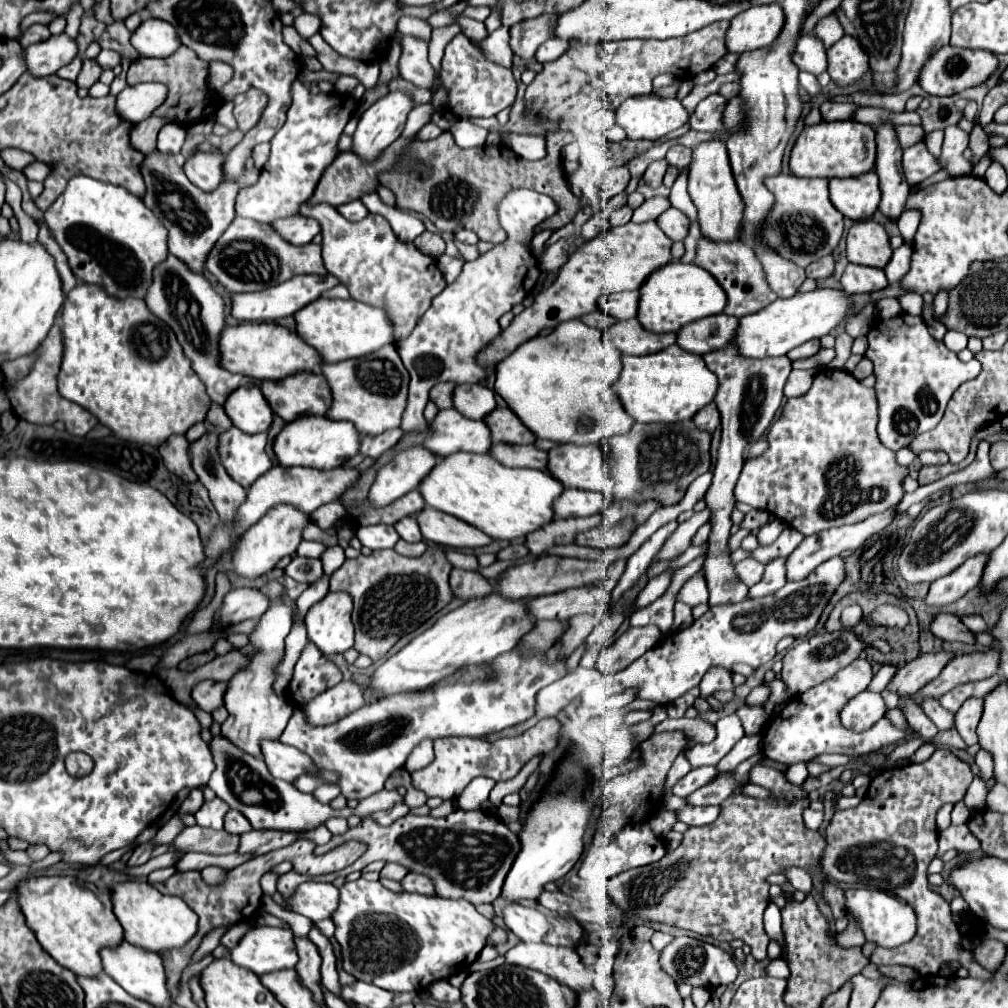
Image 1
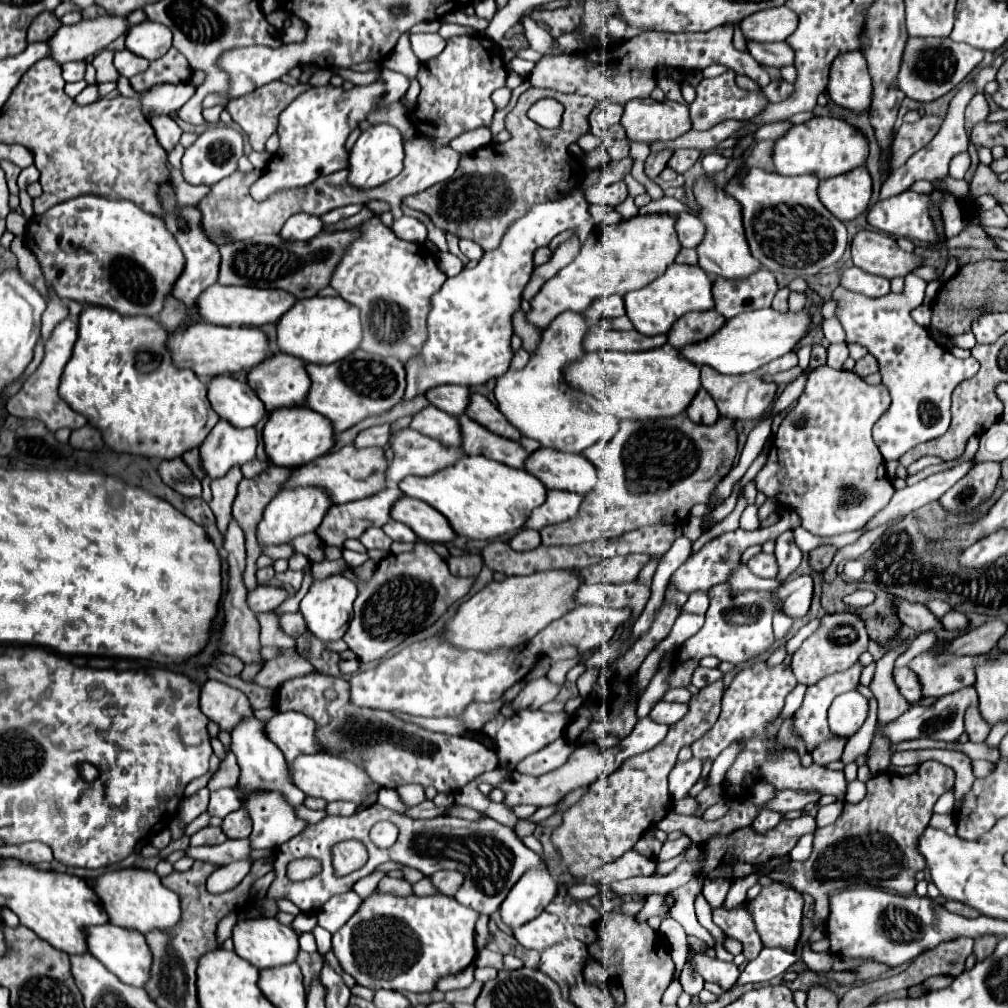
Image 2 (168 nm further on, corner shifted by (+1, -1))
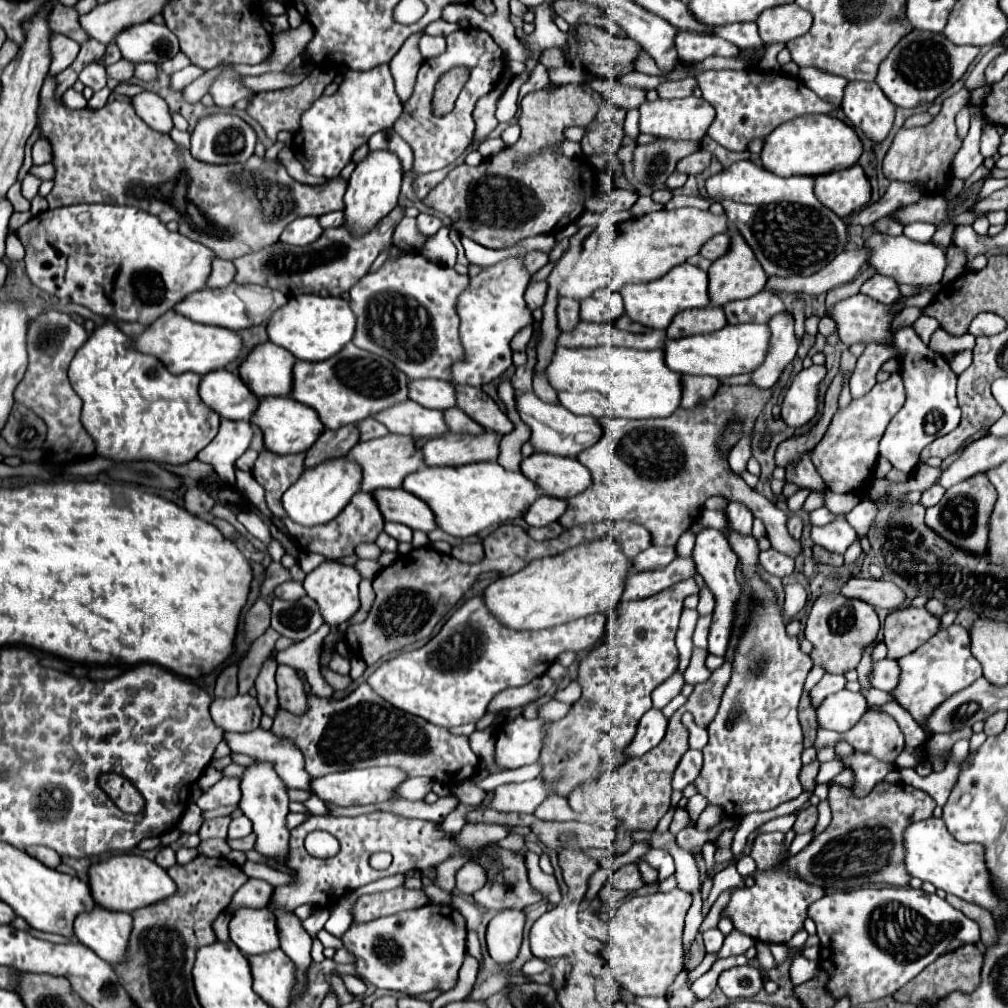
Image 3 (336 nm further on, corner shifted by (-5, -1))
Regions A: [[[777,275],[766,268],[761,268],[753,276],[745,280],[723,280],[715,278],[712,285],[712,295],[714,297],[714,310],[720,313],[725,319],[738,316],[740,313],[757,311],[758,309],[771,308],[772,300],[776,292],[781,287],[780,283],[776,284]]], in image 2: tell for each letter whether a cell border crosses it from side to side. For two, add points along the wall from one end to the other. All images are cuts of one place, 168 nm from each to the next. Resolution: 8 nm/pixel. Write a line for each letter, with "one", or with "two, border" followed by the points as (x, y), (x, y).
A: one

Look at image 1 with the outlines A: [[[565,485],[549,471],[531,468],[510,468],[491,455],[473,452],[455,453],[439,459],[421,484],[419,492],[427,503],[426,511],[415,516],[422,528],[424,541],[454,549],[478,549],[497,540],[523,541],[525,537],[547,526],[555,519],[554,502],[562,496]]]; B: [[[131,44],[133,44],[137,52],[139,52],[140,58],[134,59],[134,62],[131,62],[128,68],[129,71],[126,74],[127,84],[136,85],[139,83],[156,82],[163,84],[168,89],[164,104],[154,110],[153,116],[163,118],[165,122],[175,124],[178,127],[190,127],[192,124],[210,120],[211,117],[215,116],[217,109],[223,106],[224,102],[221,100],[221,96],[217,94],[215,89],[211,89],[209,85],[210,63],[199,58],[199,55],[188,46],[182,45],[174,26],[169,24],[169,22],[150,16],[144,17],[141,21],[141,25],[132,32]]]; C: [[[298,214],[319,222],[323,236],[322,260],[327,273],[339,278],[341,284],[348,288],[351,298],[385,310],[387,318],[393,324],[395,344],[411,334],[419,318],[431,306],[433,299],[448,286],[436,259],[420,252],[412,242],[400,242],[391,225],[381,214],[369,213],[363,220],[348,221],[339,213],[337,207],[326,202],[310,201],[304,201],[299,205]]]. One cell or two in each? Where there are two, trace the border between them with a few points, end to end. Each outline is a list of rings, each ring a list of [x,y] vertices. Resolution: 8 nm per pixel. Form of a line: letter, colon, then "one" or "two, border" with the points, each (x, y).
A: two, border (427, 507), (442, 510), (463, 519), (494, 539)
B: two, border (182, 45), (166, 57), (140, 57)
C: one

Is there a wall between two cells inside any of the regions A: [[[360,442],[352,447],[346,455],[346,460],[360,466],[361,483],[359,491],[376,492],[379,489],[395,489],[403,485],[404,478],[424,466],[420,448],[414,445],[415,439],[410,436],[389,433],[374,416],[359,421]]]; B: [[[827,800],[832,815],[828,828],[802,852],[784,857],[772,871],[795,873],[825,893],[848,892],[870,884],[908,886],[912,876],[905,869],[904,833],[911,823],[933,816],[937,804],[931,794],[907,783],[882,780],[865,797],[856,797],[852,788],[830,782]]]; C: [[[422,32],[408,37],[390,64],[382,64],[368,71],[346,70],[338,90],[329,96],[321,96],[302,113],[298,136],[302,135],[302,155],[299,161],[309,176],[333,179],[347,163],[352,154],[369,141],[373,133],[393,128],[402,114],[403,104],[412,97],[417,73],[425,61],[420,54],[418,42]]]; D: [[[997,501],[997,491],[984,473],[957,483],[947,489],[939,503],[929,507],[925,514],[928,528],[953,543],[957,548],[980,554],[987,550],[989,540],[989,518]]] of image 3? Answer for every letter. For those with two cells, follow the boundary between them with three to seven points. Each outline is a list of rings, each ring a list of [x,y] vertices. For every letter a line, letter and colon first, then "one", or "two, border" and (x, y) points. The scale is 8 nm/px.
A: two, border (389, 434), (374, 438), (360, 442)
B: one
C: two, border (389, 64), (388, 68), (394, 81), (395, 93), (403, 103)
D: one

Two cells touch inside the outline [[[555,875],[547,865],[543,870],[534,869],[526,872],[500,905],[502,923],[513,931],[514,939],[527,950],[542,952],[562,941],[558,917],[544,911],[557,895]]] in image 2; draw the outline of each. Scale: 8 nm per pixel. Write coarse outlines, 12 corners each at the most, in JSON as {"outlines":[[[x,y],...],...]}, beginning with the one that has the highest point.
{"outlines":[[[545,865],[516,882],[500,905],[505,927],[534,920],[557,895]],[[543,911],[512,930],[525,949],[542,952],[562,941],[560,921]]]}

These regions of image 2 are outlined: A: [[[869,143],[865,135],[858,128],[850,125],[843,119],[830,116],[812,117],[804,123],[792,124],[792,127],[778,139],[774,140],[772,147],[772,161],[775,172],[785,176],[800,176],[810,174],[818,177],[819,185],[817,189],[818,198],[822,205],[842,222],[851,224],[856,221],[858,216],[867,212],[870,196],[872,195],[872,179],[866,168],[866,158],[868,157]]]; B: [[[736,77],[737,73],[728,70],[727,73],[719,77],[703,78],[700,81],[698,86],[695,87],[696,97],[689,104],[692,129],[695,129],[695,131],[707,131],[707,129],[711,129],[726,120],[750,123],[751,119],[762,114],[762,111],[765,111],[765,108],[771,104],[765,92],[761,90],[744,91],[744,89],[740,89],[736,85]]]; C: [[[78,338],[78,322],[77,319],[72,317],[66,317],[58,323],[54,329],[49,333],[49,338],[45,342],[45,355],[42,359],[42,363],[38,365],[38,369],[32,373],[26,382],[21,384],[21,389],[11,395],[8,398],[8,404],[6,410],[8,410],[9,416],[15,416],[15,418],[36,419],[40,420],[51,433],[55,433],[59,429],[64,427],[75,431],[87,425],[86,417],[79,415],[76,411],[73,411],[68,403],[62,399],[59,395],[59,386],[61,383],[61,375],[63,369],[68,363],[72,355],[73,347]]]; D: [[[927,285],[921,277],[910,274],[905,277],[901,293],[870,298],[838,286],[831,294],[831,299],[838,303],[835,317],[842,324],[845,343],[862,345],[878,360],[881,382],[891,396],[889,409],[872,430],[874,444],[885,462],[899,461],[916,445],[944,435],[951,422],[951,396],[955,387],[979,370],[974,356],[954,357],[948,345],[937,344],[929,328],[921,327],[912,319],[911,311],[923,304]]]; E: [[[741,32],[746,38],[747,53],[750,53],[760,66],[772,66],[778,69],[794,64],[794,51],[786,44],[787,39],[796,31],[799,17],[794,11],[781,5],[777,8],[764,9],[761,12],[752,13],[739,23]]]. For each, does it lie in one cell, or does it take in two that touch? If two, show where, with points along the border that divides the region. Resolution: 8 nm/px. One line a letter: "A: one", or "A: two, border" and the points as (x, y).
A: two, border (864, 166), (856, 166), (847, 172), (819, 180)
B: one
C: one
D: one
E: two, border (746, 40), (760, 42), (783, 40), (785, 42)

